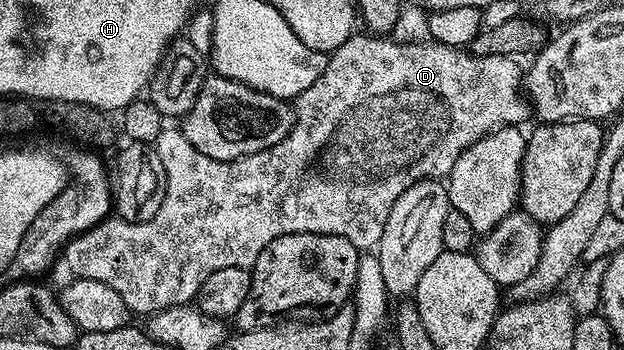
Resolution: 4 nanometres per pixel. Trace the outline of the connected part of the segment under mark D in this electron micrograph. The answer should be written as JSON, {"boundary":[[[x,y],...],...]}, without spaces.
{"boundary":[[[353,35],[350,39],[346,39],[346,43],[342,43],[342,47],[338,47],[330,54],[326,67],[322,71],[322,75],[318,77],[316,82],[310,87],[306,87],[306,91],[302,91],[294,99],[294,108],[296,110],[296,122],[290,131],[290,135],[286,135],[286,139],[282,139],[282,143],[278,143],[274,147],[270,147],[266,151],[258,151],[254,155],[246,155],[240,157],[236,161],[219,161],[218,159],[210,159],[206,155],[202,155],[202,151],[198,151],[194,147],[194,143],[190,143],[190,139],[186,139],[186,135],[179,128],[172,129],[166,127],[158,135],[158,139],[154,142],[154,146],[158,153],[159,159],[162,159],[162,166],[165,167],[166,188],[165,198],[162,199],[161,206],[152,218],[146,219],[145,222],[126,222],[117,215],[109,216],[107,219],[89,229],[87,233],[78,233],[62,250],[62,261],[68,264],[68,269],[72,272],[71,276],[76,279],[94,279],[98,283],[106,283],[106,287],[114,287],[114,291],[118,291],[118,295],[122,295],[122,303],[126,303],[126,307],[133,313],[144,313],[143,315],[151,315],[160,313],[163,309],[173,309],[175,305],[187,305],[195,302],[196,292],[198,287],[202,287],[202,283],[206,283],[206,279],[210,279],[210,275],[214,275],[214,271],[223,271],[225,267],[242,267],[243,269],[251,269],[252,264],[258,259],[258,255],[262,255],[262,251],[270,244],[274,243],[274,239],[278,239],[282,235],[294,235],[295,233],[325,233],[326,235],[342,235],[346,239],[350,239],[350,243],[354,243],[354,247],[361,251],[372,251],[377,248],[382,239],[382,231],[386,227],[386,219],[390,219],[390,207],[394,207],[394,203],[398,199],[398,195],[402,195],[402,191],[409,189],[416,181],[426,181],[429,179],[444,179],[447,178],[448,173],[454,167],[454,163],[458,163],[458,155],[462,155],[462,151],[467,145],[472,145],[478,138],[484,137],[492,130],[500,128],[501,125],[515,125],[517,127],[523,126],[523,121],[530,117],[530,105],[524,97],[520,94],[520,85],[522,89],[522,65],[520,65],[515,56],[498,55],[476,55],[469,52],[467,48],[457,47],[455,45],[443,45],[438,41],[431,39],[423,39],[424,41],[416,41],[413,45],[399,45],[396,41],[388,41],[392,39],[385,39],[380,35],[367,35],[368,37],[360,37],[360,35]]]}

